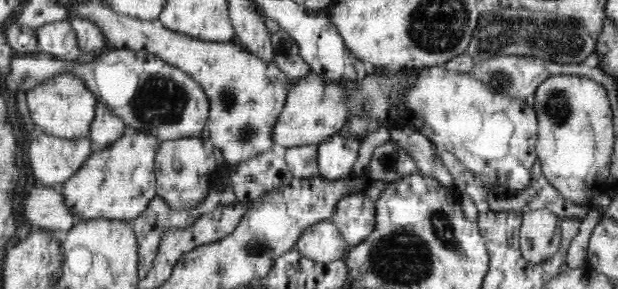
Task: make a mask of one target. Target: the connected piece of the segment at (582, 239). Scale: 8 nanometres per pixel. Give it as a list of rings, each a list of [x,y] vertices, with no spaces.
[[[590,209],[581,219],[578,233],[572,239],[567,251],[568,267],[572,269],[588,266],[587,247],[593,227],[602,219],[602,213]]]

